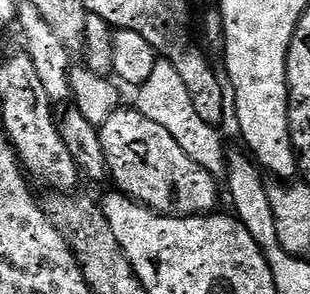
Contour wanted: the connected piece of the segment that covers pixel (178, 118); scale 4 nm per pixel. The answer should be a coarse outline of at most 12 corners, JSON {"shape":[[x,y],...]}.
{"shape":[[156,60],[136,108],[198,164],[227,159],[222,133],[197,113],[185,81]]}

